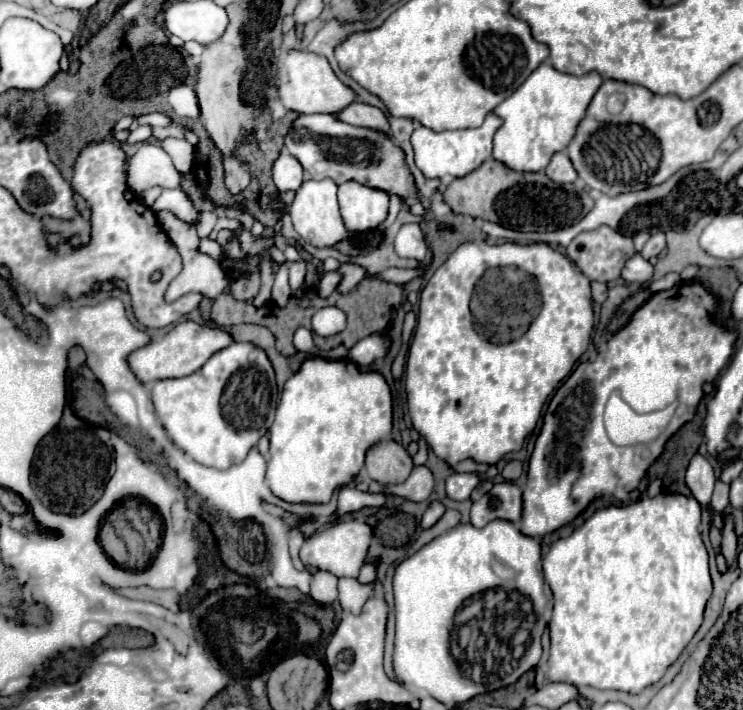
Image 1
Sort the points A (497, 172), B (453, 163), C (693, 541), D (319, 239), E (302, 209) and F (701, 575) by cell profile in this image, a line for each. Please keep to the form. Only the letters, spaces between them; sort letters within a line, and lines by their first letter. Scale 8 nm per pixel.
A
B
C F
D E

